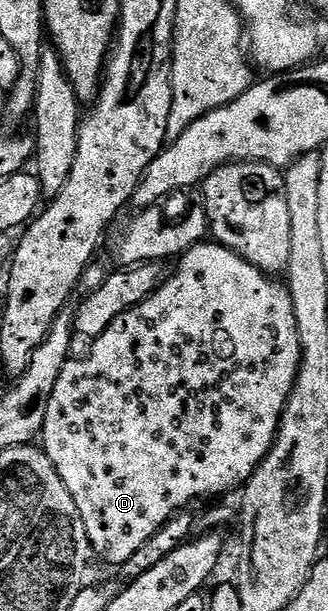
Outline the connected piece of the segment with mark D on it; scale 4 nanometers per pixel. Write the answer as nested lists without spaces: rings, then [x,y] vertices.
[[[213,240],[196,243],[187,254],[177,259],[176,265],[178,267],[171,274],[169,271],[162,285],[157,286],[145,300],[116,316],[106,331],[89,343],[90,351],[83,358],[74,356],[64,364],[60,380],[56,380],[52,400],[48,400],[48,416],[44,416],[42,425],[41,449],[46,451],[48,460],[52,460],[60,480],[64,480],[64,488],[72,492],[76,508],[80,508],[80,520],[84,520],[91,551],[97,557],[99,554],[104,561],[111,562],[114,568],[120,568],[129,558],[136,556],[136,551],[144,548],[144,544],[148,544],[148,540],[164,528],[172,515],[183,513],[197,498],[218,500],[221,494],[245,486],[276,440],[282,413],[300,368],[302,353],[300,332],[296,332],[296,312],[289,289],[281,281],[272,281],[265,270],[256,268],[227,246]]]

